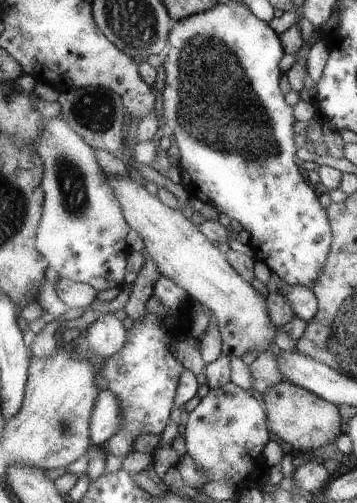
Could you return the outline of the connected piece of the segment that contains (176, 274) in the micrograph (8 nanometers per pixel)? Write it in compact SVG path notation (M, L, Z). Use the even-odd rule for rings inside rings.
M111 175L109 177L111 188L115 191L117 198L123 207L126 221L132 230L136 230L143 238L145 250L156 262L159 272L163 277L174 280L182 286L195 301L199 300L208 306L216 314L216 320L222 330L224 340L223 356L243 356L253 348L259 348L259 354L269 351L267 346L273 343L273 338L277 330L281 330L274 321L271 320L266 298L261 296L253 284L250 284L235 270L234 265L227 260L225 249L222 245L209 240L203 231L187 218L183 211L167 206L159 195L154 195L142 180L134 179L133 175Z

